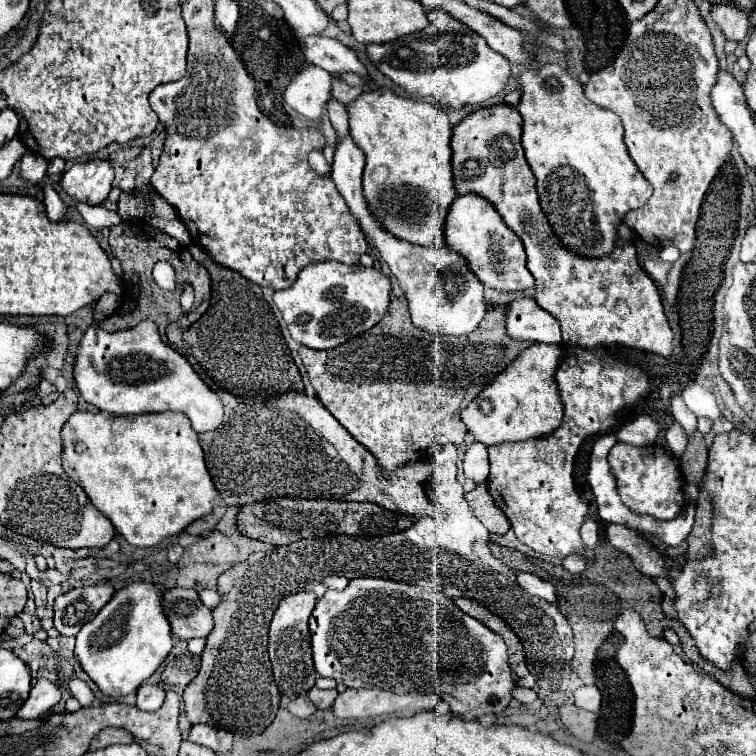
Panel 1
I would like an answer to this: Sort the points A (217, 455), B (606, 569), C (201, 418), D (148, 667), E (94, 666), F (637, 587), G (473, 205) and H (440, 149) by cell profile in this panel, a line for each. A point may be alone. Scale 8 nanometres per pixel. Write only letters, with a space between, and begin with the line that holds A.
A
B F
C
D E
G
H

